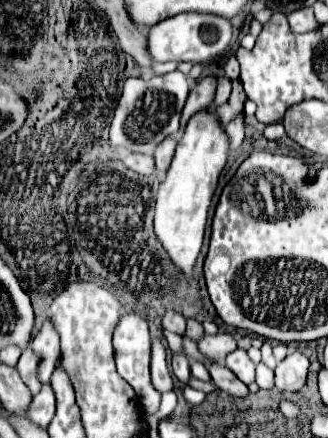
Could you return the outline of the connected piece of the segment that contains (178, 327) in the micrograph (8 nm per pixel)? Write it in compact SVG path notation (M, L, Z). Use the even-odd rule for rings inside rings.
M168 310L168 312L164 314L162 324L164 324L166 330L170 330L170 332L174 332L174 334L178 334L178 336L182 336L182 334L184 334L184 328L186 328L184 316L180 316L178 312L172 312L172 310Z

